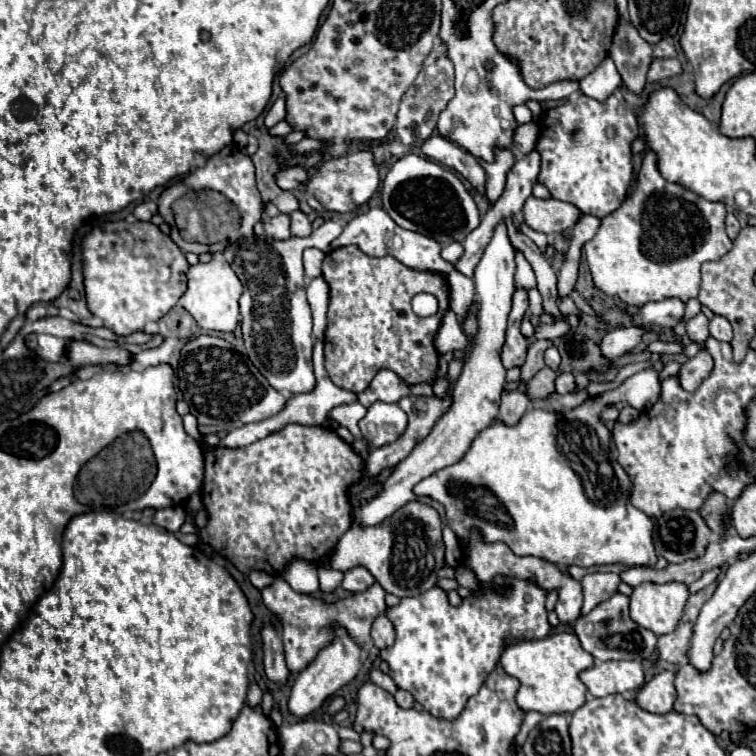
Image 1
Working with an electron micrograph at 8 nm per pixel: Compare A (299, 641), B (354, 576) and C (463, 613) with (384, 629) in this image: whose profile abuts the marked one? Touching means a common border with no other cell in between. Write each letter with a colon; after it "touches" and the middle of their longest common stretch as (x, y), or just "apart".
A: touches (373, 622)
B: apart
C: touches (394, 631)

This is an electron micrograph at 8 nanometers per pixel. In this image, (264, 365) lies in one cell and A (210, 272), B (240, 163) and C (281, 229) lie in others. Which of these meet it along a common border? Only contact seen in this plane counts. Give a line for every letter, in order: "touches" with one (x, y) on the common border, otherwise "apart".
A: touches (240, 282)
B: touches (226, 246)
C: touches (277, 238)

